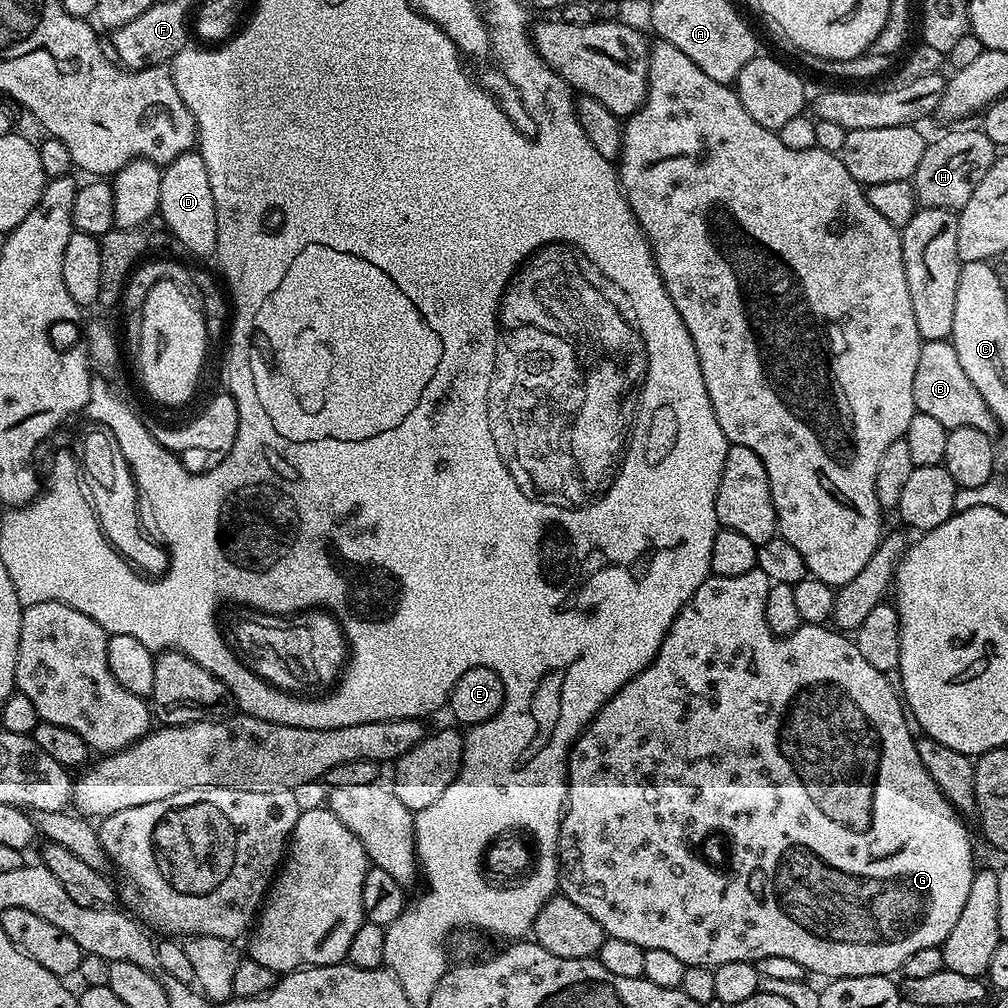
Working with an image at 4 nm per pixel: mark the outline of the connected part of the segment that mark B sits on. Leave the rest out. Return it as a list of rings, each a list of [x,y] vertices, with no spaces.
[[[930,340],[921,345],[913,389],[917,411],[938,419],[947,430],[972,426],[988,435],[996,434],[997,415],[986,405],[982,394],[967,377],[958,360],[957,351],[949,341]]]

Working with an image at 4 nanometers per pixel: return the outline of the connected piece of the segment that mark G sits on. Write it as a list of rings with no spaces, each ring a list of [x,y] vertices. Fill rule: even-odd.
[[[756,567],[756,568],[755,568],[755,569],[754,569],[754,570],[750,570],[750,571],[749,571],[749,572],[747,572],[747,573],[746,573],[746,574],[738,574],[738,575],[737,575],[737,576],[736,576],[736,577],[734,577],[734,578],[722,578],[722,577],[721,577],[721,576],[713,576],[713,575],[711,575],[711,574],[710,574],[710,575],[709,575],[709,576],[708,576],[708,577],[707,577],[707,578],[706,578],[706,579],[705,579],[705,580],[704,580],[704,581],[703,581],[703,582],[702,582],[702,586],[698,586],[698,587],[697,587],[697,588],[694,588],[694,589],[692,589],[692,594],[691,594],[691,596],[689,596],[689,597],[687,597],[687,599],[685,599],[685,601],[684,601],[684,605],[683,605],[683,606],[682,606],[682,610],[681,610],[681,611],[680,611],[680,612],[678,612],[678,613],[677,613],[677,614],[676,614],[676,616],[675,616],[675,618],[673,618],[673,619],[672,619],[672,621],[671,621],[671,623],[672,623],[672,624],[671,624],[671,626],[670,626],[670,630],[669,630],[669,631],[668,631],[668,633],[667,633],[667,634],[666,634],[666,638],[665,638],[665,639],[664,639],[664,640],[663,640],[663,642],[662,642],[662,646],[661,646],[661,647],[660,647],[660,652],[659,652],[659,654],[658,654],[658,655],[657,655],[657,656],[653,656],[653,658],[652,658],[652,661],[651,661],[651,662],[650,662],[650,666],[646,666],[646,667],[645,667],[645,668],[643,668],[643,670],[642,670],[642,671],[641,671],[641,672],[639,672],[639,673],[638,673],[638,674],[637,674],[637,676],[635,676],[635,677],[634,677],[634,678],[633,678],[633,679],[632,679],[632,680],[631,680],[631,681],[630,681],[630,683],[629,683],[629,684],[627,684],[627,685],[626,685],[626,686],[622,686],[622,687],[621,687],[621,688],[619,688],[619,689],[618,689],[618,691],[617,691],[617,692],[616,692],[616,693],[614,693],[614,694],[613,694],[613,696],[611,696],[611,698],[610,698],[610,699],[608,699],[608,700],[607,700],[607,701],[606,701],[606,703],[605,703],[605,704],[604,704],[604,705],[603,705],[603,706],[602,706],[602,710],[601,710],[601,711],[600,711],[600,712],[599,712],[599,713],[598,713],[598,715],[597,715],[597,716],[595,716],[595,717],[594,717],[594,718],[593,718],[593,719],[592,719],[592,721],[590,721],[590,722],[589,722],[589,724],[588,724],[588,725],[586,725],[586,727],[585,727],[585,728],[584,728],[584,730],[583,730],[583,732],[581,732],[581,733],[580,733],[580,736],[579,736],[579,738],[577,738],[577,740],[576,740],[576,742],[575,742],[575,744],[573,744],[573,746],[572,746],[572,751],[571,751],[571,752],[569,752],[569,754],[568,754],[568,802],[567,802],[567,805],[566,805],[566,807],[565,807],[565,809],[564,809],[564,819],[563,819],[563,820],[561,820],[561,822],[560,822],[560,851],[559,851],[559,853],[558,853],[558,888],[559,888],[559,891],[560,891],[560,892],[561,892],[561,893],[562,893],[562,895],[564,895],[564,896],[565,896],[565,897],[566,897],[566,898],[570,898],[570,902],[574,902],[574,906],[579,906],[579,907],[580,907],[580,908],[581,908],[581,909],[582,909],[582,910],[586,910],[586,914],[590,914],[590,918],[594,918],[594,922],[598,922],[598,926],[602,926],[602,930],[603,930],[603,931],[604,931],[604,934],[605,934],[605,937],[609,937],[609,936],[613,936],[613,937],[614,937],[614,938],[622,938],[622,939],[624,939],[624,941],[626,941],[626,942],[634,942],[634,946],[642,946],[642,947],[643,947],[643,948],[645,948],[645,949],[646,949],[646,948],[649,948],[649,949],[650,949],[650,950],[666,950],[666,951],[667,951],[667,952],[669,952],[669,953],[670,953],[670,954],[675,954],[675,955],[676,955],[676,957],[678,957],[678,958],[679,958],[679,960],[681,960],[681,962],[682,962],[682,963],[684,963],[684,964],[685,964],[685,965],[686,965],[686,966],[687,966],[687,967],[704,967],[704,968],[708,968],[708,969],[711,969],[711,970],[715,970],[715,969],[716,969],[716,968],[718,968],[718,967],[720,967],[720,966],[722,966],[722,965],[723,965],[723,964],[724,964],[724,963],[728,963],[728,962],[744,962],[744,963],[746,963],[746,962],[748,962],[748,961],[751,961],[751,962],[755,962],[755,961],[758,961],[758,960],[761,960],[761,959],[762,959],[762,958],[791,958],[791,960],[793,960],[793,962],[798,962],[798,966],[802,966],[802,967],[803,967],[803,968],[804,968],[804,971],[805,971],[805,973],[808,973],[808,974],[812,974],[812,972],[817,972],[817,974],[818,974],[818,975],[820,975],[820,976],[826,976],[826,977],[824,977],[824,978],[835,978],[835,977],[839,977],[839,976],[854,976],[854,975],[882,975],[882,976],[887,976],[887,975],[889,975],[889,974],[895,974],[895,973],[894,973],[894,972],[896,972],[896,973],[899,973],[899,972],[900,972],[900,971],[901,971],[901,969],[903,969],[903,966],[904,966],[904,963],[905,963],[905,962],[906,962],[906,958],[910,958],[910,954],[914,954],[914,953],[915,953],[915,952],[917,952],[917,951],[918,951],[918,950],[926,950],[926,949],[927,949],[927,948],[938,948],[938,947],[941,947],[941,945],[943,945],[943,943],[944,943],[944,940],[945,940],[945,938],[947,938],[947,937],[948,937],[948,935],[949,935],[949,934],[950,934],[950,930],[954,930],[954,922],[958,922],[958,914],[962,914],[962,906],[966,906],[966,897],[967,897],[967,896],[968,896],[968,895],[969,895],[969,894],[970,894],[970,882],[971,882],[971,881],[972,881],[972,873],[973,873],[973,871],[974,871],[974,865],[972,865],[972,840],[971,840],[971,838],[970,838],[970,837],[968,837],[968,828],[967,828],[967,826],[966,826],[966,825],[964,825],[964,820],[963,820],[963,818],[962,818],[962,817],[960,817],[960,816],[959,816],[959,814],[958,814],[958,813],[956,813],[956,808],[955,808],[955,806],[954,806],[954,805],[952,805],[952,804],[955,804],[955,803],[953,803],[953,801],[952,801],[952,800],[951,800],[951,799],[950,799],[950,798],[949,798],[949,797],[948,797],[948,796],[947,796],[947,795],[946,795],[946,794],[942,794],[942,790],[938,790],[938,786],[937,786],[937,785],[936,785],[936,783],[935,783],[935,782],[934,782],[934,778],[930,778],[930,774],[926,774],[926,766],[922,766],[922,758],[918,758],[918,750],[917,750],[917,749],[916,749],[916,736],[915,736],[915,735],[914,735],[914,732],[913,732],[913,729],[912,729],[912,728],[911,728],[911,727],[910,727],[910,720],[909,720],[909,717],[908,717],[908,716],[907,716],[907,715],[906,715],[906,708],[905,708],[905,705],[904,705],[904,704],[903,704],[903,703],[902,703],[902,696],[901,696],[901,693],[900,693],[900,692],[899,692],[899,691],[897,691],[897,689],[896,689],[896,688],[895,688],[895,687],[894,687],[894,684],[893,684],[893,681],[892,681],[892,684],[891,684],[891,682],[890,682],[890,681],[888,681],[888,679],[889,679],[889,677],[888,677],[888,676],[887,676],[887,675],[885,675],[885,673],[882,673],[882,672],[879,672],[879,671],[878,671],[878,670],[876,670],[876,669],[875,669],[875,668],[874,668],[874,667],[873,667],[873,666],[870,666],[870,663],[868,663],[868,662],[866,662],[866,659],[865,659],[865,658],[862,658],[862,655],[861,655],[861,651],[859,651],[859,650],[858,650],[858,646],[857,646],[857,645],[856,645],[856,642],[855,642],[855,639],[852,639],[852,638],[849,638],[849,637],[848,637],[848,636],[847,636],[847,635],[845,635],[845,633],[843,633],[843,632],[841,632],[841,631],[839,631],[839,630],[837,630],[837,629],[836,629],[836,628],[835,628],[835,627],[832,627],[832,626],[825,626],[825,625],[822,625],[822,624],[806,624],[806,623],[803,623],[803,624],[801,624],[801,625],[800,625],[800,628],[799,628],[799,629],[798,629],[798,630],[794,630],[794,634],[790,634],[790,635],[789,635],[789,636],[776,636],[776,635],[774,635],[774,634],[773,634],[773,633],[772,633],[772,631],[771,631],[771,630],[770,630],[770,626],[766,626],[766,594],[767,594],[767,593],[768,593],[768,589],[769,589],[769,587],[770,587],[770,581],[769,581],[769,579],[768,579],[768,576],[767,576],[767,575],[766,575],[766,574],[762,574],[762,570],[761,570],[761,569],[760,569],[760,568],[757,568],[757,567]]]

